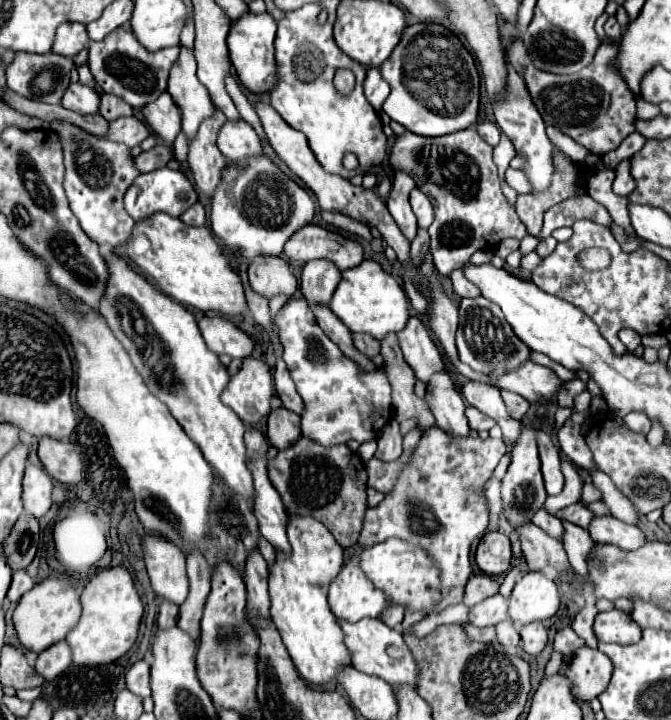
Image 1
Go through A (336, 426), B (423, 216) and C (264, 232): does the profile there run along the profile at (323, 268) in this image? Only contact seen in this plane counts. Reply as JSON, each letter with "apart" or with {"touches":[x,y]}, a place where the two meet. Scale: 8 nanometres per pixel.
{"A":{"touches":[307,302]},"B":"apart","C":"apart"}

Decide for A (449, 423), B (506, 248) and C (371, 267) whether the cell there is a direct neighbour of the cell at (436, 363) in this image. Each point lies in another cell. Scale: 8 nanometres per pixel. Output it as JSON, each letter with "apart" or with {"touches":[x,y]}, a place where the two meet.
{"A":{"touches":[433,376]},"B":"apart","C":{"touches":[405,326]}}

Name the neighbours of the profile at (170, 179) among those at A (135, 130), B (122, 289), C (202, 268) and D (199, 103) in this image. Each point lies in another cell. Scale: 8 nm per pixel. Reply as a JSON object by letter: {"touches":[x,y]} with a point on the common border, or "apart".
{"A":"apart","B":"apart","C":{"touches":[157,212]},"D":"apart"}

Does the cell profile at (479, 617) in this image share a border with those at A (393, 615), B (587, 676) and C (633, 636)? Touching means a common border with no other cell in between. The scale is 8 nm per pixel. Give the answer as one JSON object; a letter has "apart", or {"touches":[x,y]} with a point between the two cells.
{"A":"apart","B":"apart","C":"apart"}

